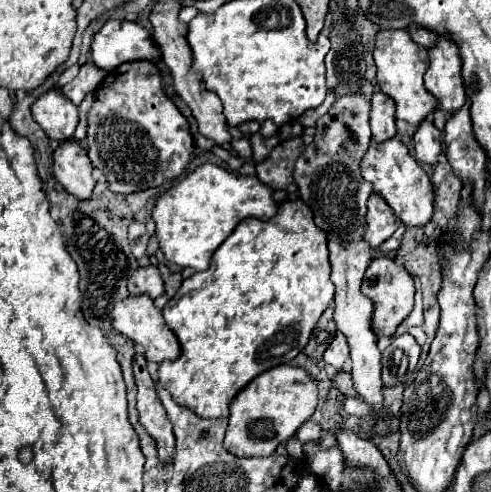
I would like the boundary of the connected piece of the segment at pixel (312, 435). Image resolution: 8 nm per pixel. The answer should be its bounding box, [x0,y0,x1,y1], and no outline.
[295,422,321,444]

